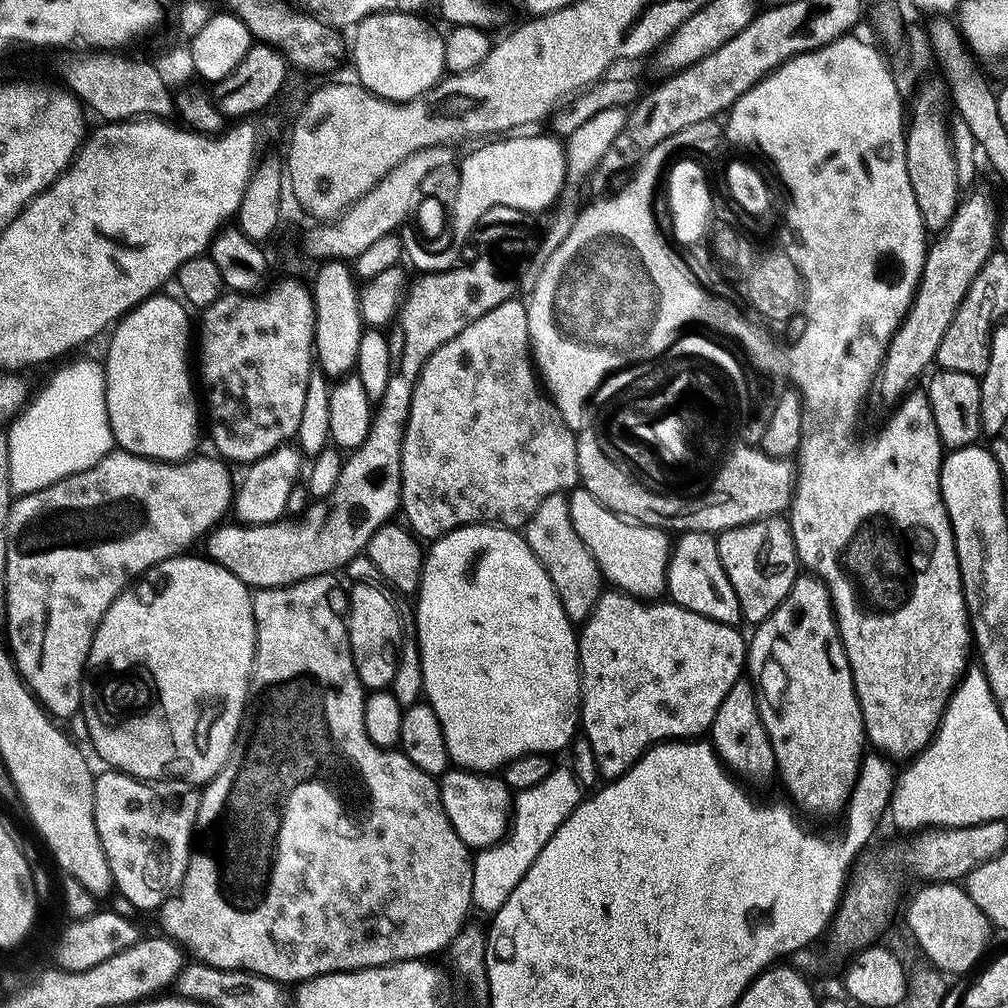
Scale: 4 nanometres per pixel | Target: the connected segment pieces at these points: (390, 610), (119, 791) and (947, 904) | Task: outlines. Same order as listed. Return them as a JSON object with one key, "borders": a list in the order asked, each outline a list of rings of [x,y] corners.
{"borders":[[[[379,583],[376,584],[356,584],[350,588],[346,613],[354,666],[358,670],[358,678],[362,686],[369,693],[387,692],[391,689],[394,678],[398,674],[400,658],[404,655],[401,605],[396,605],[383,592],[385,589]]],[[[115,770],[101,771],[94,786],[94,818],[98,822],[98,834],[114,874],[115,891],[121,892],[136,908],[159,910],[171,900],[184,880],[186,870],[192,861],[196,815],[200,801],[194,795],[177,802],[173,808],[164,808],[164,800],[155,792],[151,783],[128,776]]],[[[941,881],[920,888],[908,904],[906,922],[925,959],[948,976],[968,973],[983,956],[986,942],[994,932],[993,925],[961,885]]]]}

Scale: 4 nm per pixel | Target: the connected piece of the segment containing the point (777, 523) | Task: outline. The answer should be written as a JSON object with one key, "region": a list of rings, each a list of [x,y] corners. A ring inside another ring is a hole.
{"region":[[[784,518],[758,520],[754,524],[719,533],[718,554],[722,558],[722,566],[726,566],[726,575],[734,591],[738,593],[738,602],[742,602],[744,620],[752,626],[767,622],[770,614],[790,598],[794,582],[802,575],[792,526]]]}

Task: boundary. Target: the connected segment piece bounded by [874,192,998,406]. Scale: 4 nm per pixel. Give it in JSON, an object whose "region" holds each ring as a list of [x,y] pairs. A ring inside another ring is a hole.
{"region":[[[976,192],[972,197],[965,199],[961,203],[958,214],[954,222],[939,237],[937,244],[933,243],[928,250],[928,260],[924,263],[924,277],[920,279],[920,287],[916,289],[916,301],[912,304],[912,309],[908,312],[907,318],[902,322],[902,326],[894,334],[894,338],[888,347],[888,353],[884,359],[884,365],[880,368],[880,375],[874,385],[874,400],[880,404],[899,405],[900,401],[917,387],[920,375],[936,364],[936,355],[942,346],[942,338],[946,338],[946,330],[954,322],[974,278],[986,266],[986,262],[998,248],[998,219],[996,220],[996,208],[992,205],[992,200],[982,193]]]}

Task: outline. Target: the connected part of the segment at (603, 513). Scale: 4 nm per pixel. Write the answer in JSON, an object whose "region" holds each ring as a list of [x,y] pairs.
{"region":[[[583,486],[571,493],[570,518],[574,522],[574,530],[578,530],[578,538],[586,542],[590,554],[594,554],[598,562],[600,573],[613,589],[649,602],[659,601],[667,593],[668,563],[674,540],[664,529],[625,520],[602,506],[602,502],[598,502],[598,498]]]}

